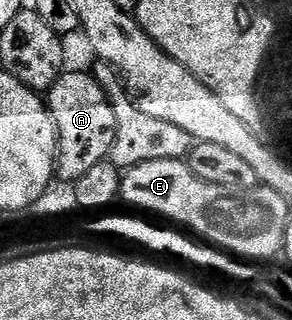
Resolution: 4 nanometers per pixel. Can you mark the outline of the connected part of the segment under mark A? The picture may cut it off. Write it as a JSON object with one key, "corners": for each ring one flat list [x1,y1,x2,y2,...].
{"corners":[[61,73,46,93,46,108,52,114,60,136,58,177,74,183,94,163,109,160,116,142,116,107,104,94,104,89,88,73]]}

